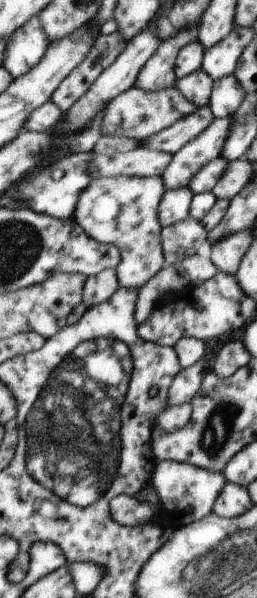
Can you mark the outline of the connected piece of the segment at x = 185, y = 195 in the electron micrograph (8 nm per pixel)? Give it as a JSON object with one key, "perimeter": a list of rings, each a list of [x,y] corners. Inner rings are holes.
{"perimeter":[[[188,186],[166,189],[157,207],[157,217],[159,217],[162,228],[190,218],[189,211],[193,197],[195,194]]]}

